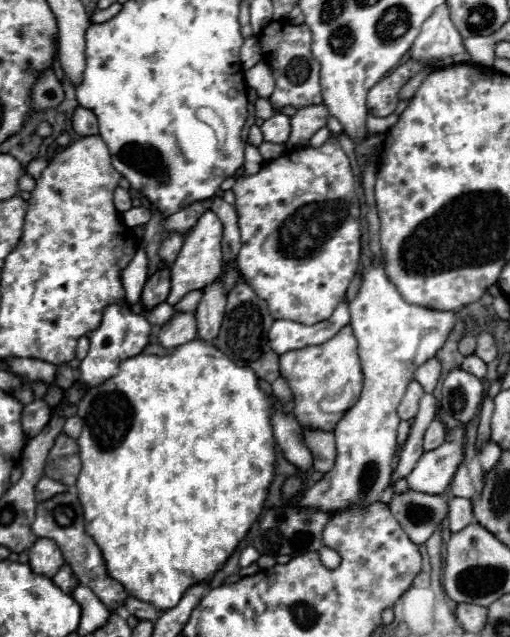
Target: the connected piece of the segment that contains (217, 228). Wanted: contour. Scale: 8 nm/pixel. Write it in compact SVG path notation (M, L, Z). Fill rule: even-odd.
M206 210L204 216L198 220L198 224L190 230L190 234L184 240L184 246L172 264L172 290L168 296L168 304L178 304L188 292L202 290L210 286L220 274L222 274L222 222L212 210Z

